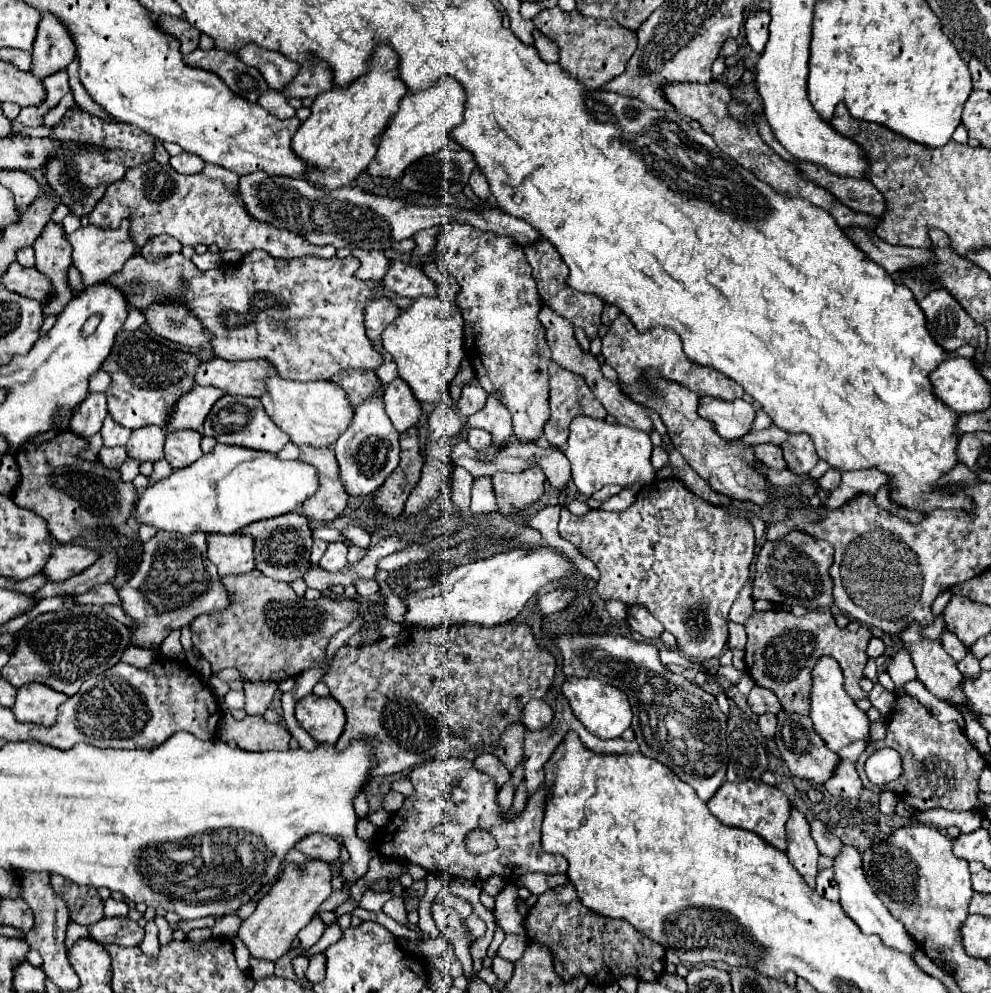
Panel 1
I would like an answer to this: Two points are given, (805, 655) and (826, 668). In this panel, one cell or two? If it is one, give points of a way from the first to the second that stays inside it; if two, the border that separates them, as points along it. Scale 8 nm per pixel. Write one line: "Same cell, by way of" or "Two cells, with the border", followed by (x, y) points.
Two cells, with the border (809, 715), (812, 668), (824, 656), (831, 656), (838, 662), (844, 675), (843, 685), (845, 691), (855, 702)

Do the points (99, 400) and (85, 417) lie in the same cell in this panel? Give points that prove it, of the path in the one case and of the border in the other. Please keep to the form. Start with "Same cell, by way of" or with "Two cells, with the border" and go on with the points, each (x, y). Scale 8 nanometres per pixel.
Same cell, by way of (85, 405)

